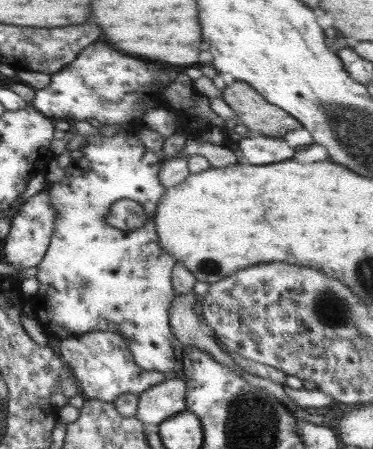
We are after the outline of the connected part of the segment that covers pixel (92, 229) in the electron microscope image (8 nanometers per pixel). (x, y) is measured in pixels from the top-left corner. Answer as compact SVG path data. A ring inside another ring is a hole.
M122 132L111 137L95 134L93 136L83 137L83 143L80 150L82 156L71 161L63 169L63 177L59 182L47 183L50 191L50 205L55 210L55 224L53 236L50 238L49 245L43 260L36 266L37 271L35 278L37 278L37 291L34 296L30 296L28 302L34 313L36 324L38 324L46 335L61 339L71 339L93 331L109 331L110 333L117 333L122 336L127 344L127 350L133 356L133 362L143 368L143 371L165 373L165 371L179 371L182 369L183 345L177 340L170 331L168 325L168 309L171 300L174 298L173 286L171 286L171 272L176 265L175 259L170 257L161 247L159 247L159 240L157 240L157 233L155 232L155 225L153 219L155 210L159 199L164 195L166 189L159 183L157 173L160 168L161 159L153 151L145 148L141 141L136 138L135 132ZM119 199L127 199L137 203L145 213L145 222L141 228L134 231L123 232L113 227L108 227L105 224L105 215L111 210L111 206Z

